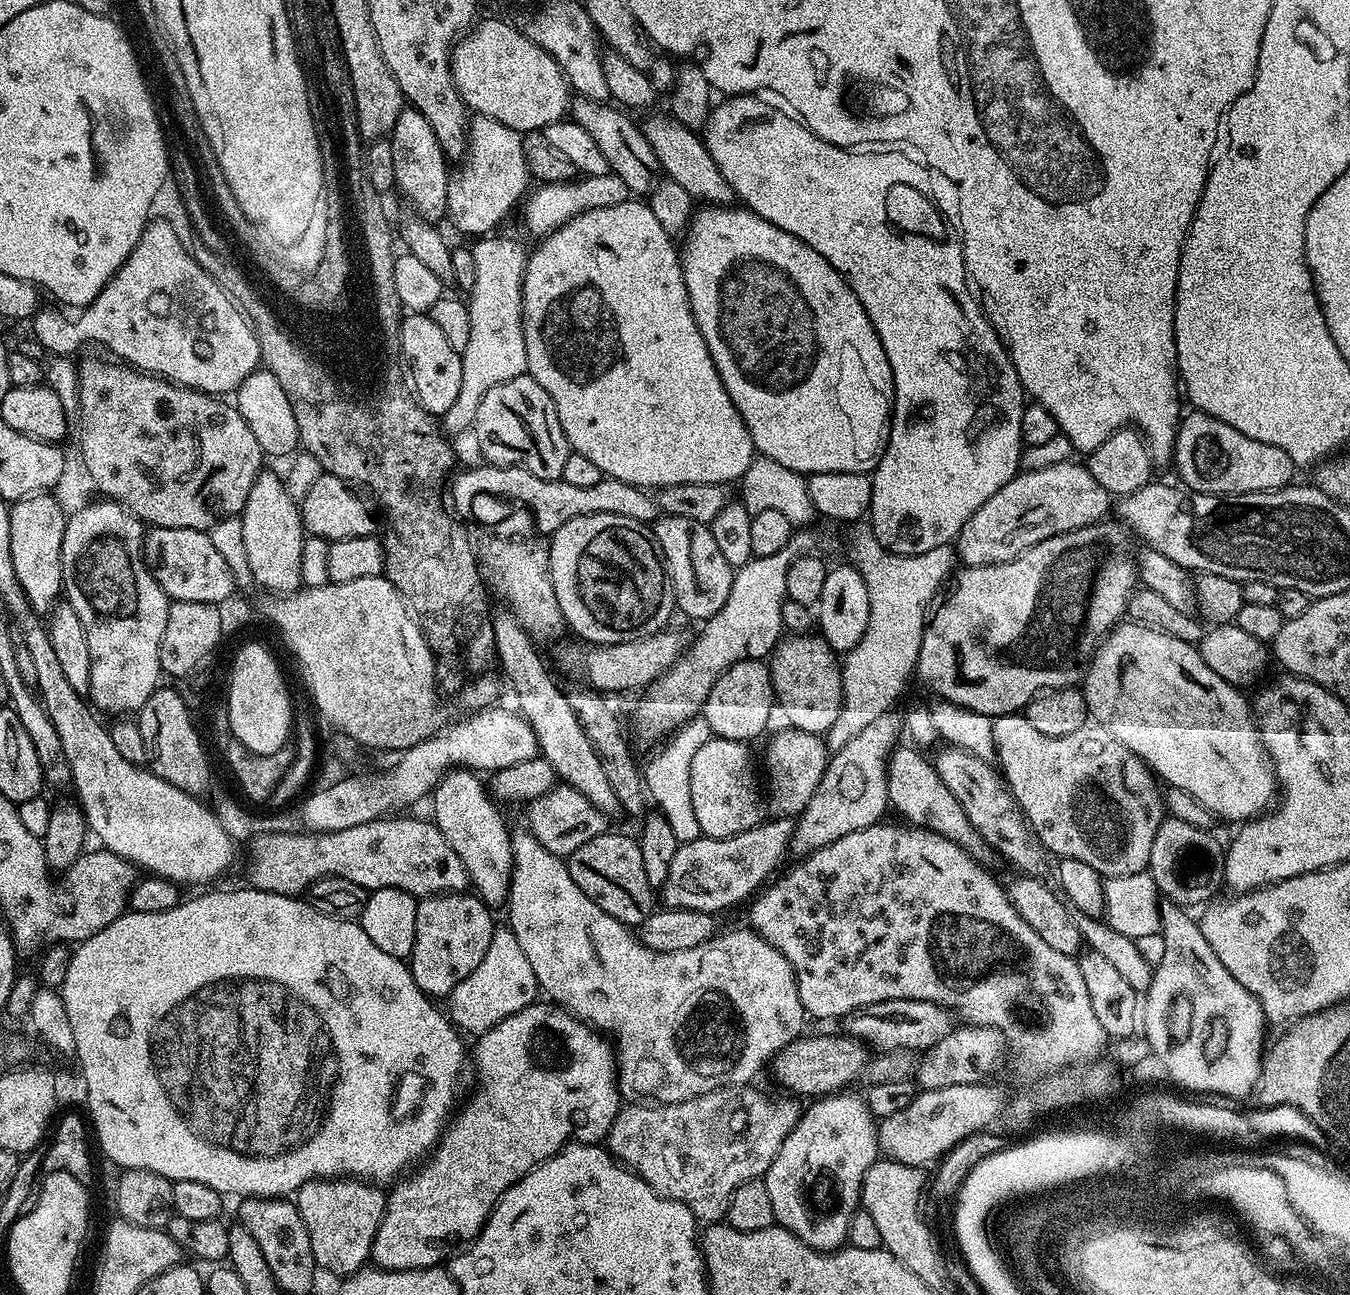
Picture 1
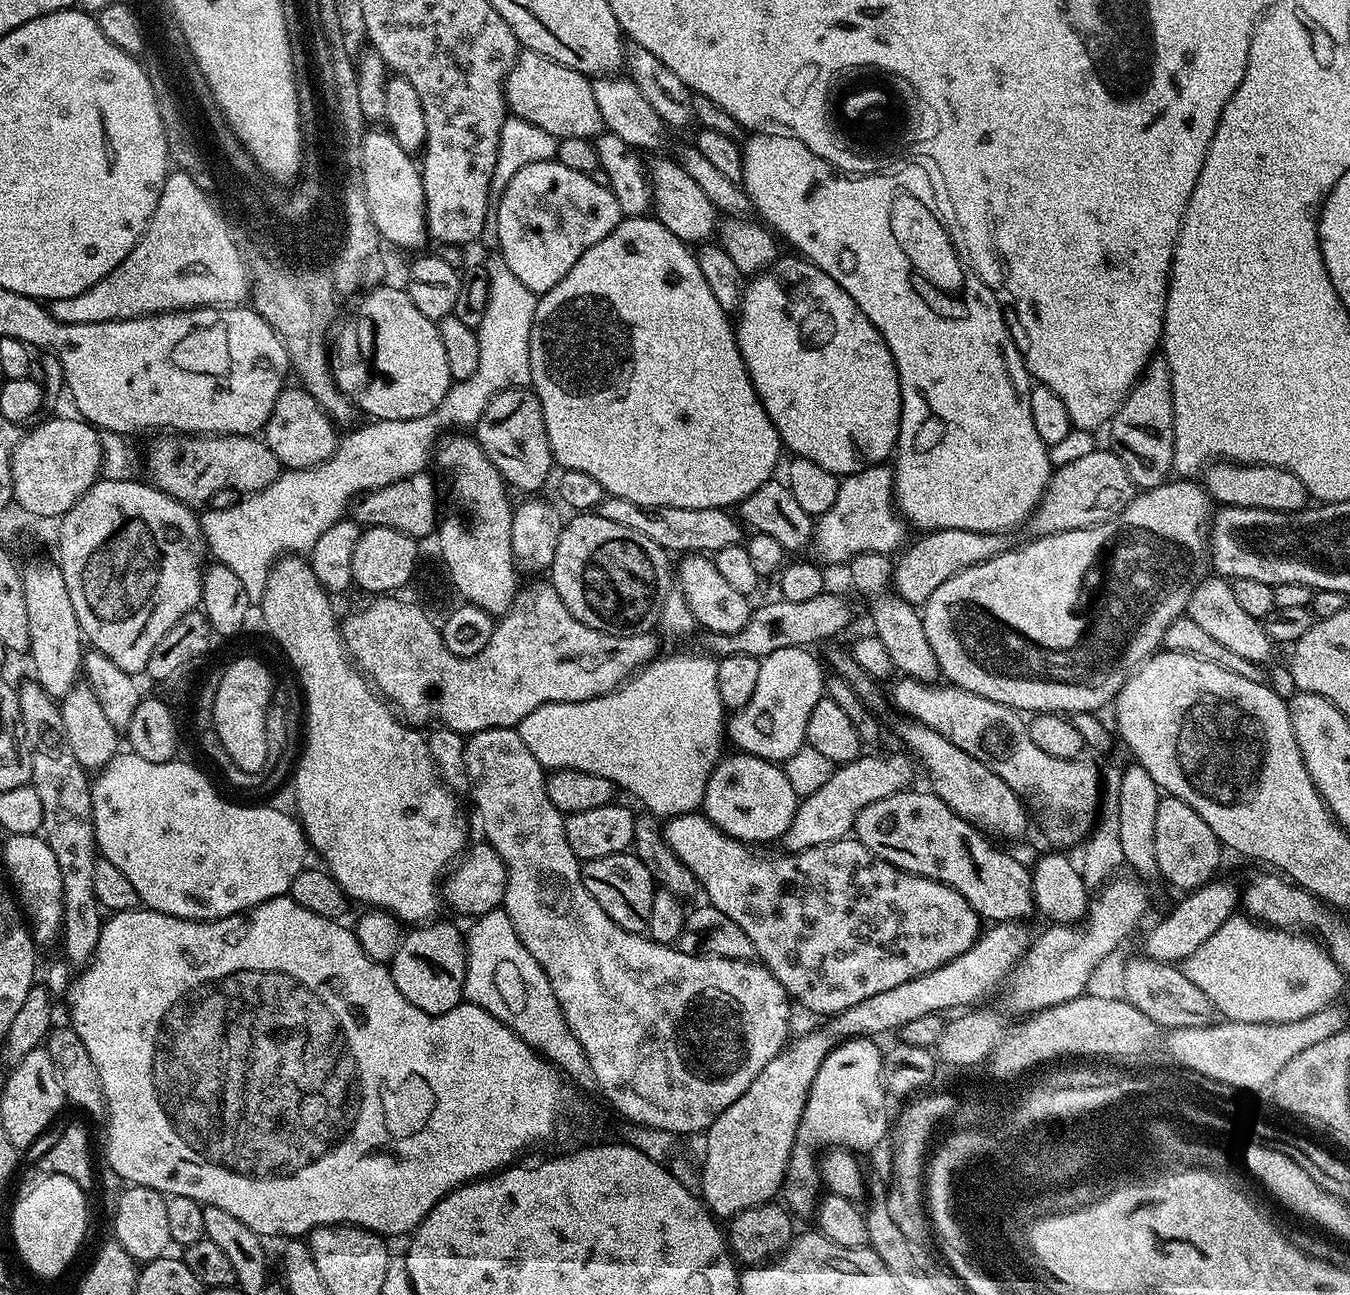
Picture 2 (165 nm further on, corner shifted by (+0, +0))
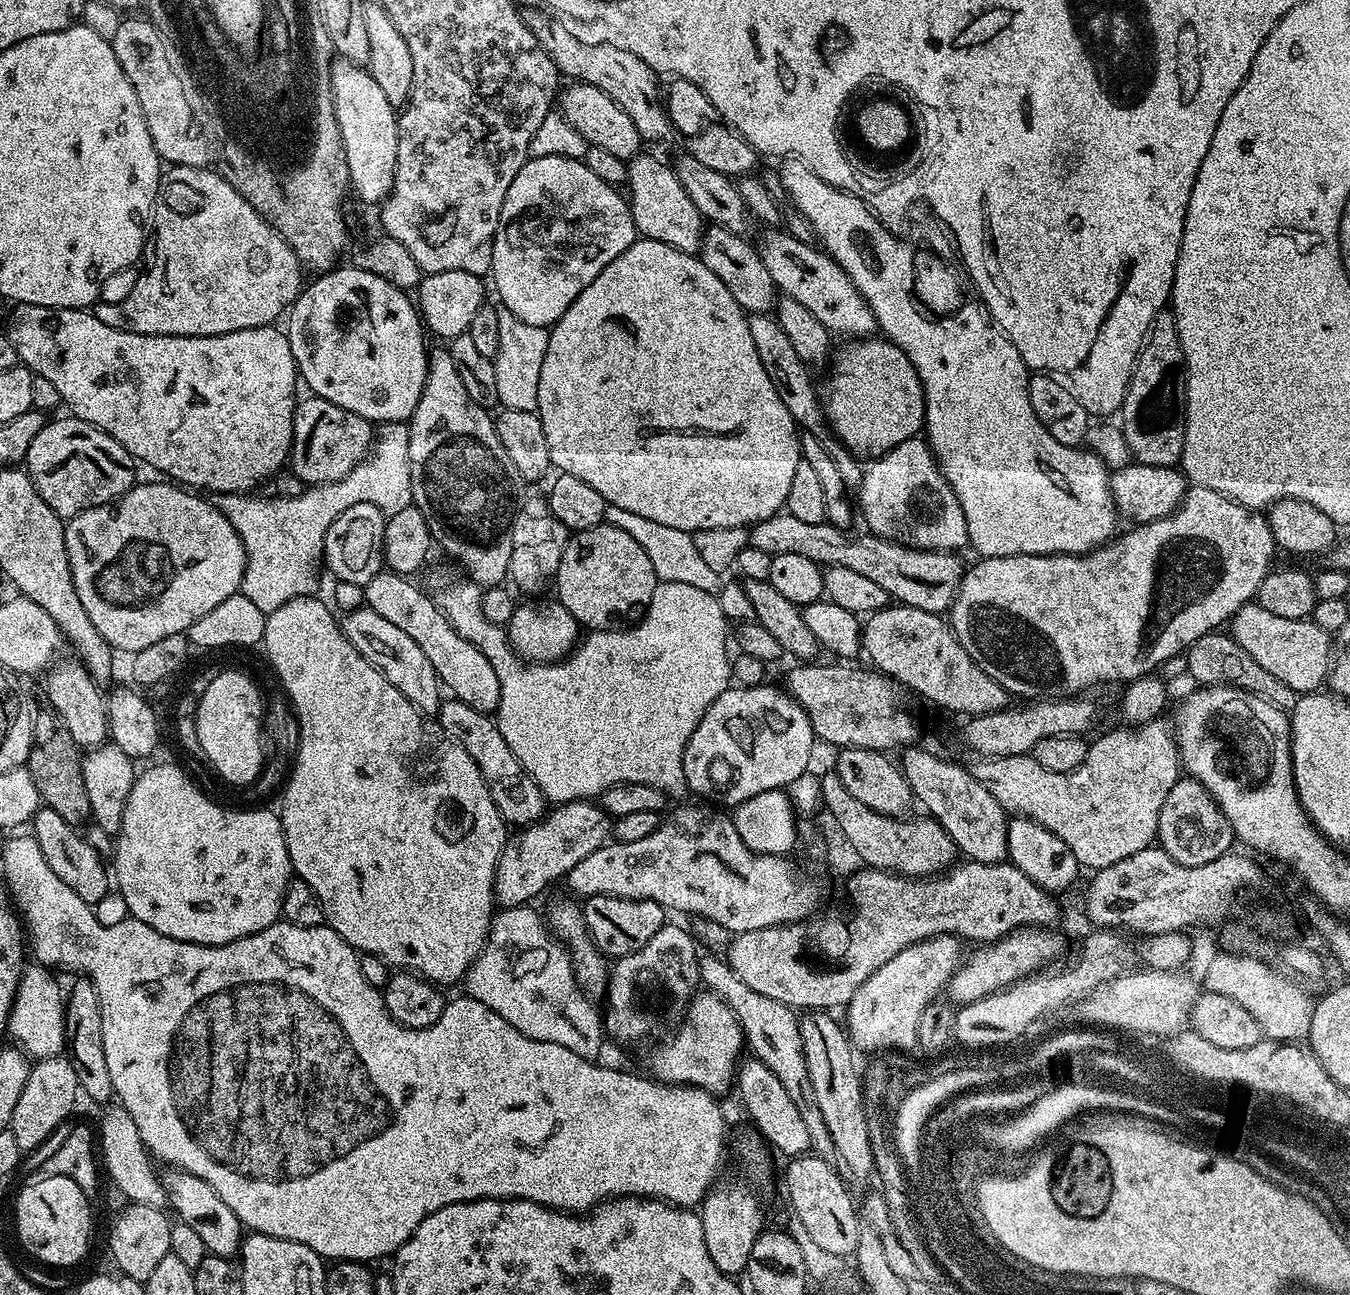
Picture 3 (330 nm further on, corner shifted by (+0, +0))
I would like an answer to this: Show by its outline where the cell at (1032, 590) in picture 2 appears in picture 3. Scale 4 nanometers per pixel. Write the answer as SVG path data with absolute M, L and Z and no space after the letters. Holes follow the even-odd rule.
M1195 486L1189 487L1180 507L1166 518L1149 524L1137 524L1129 529L1125 536L1117 535L1107 544L1082 556L985 556L977 559L977 564L965 571L950 609L952 632L958 642L962 642L962 650L966 650L966 654L970 654L970 658L974 658L974 662L978 662L978 666L1013 697L1067 700L1083 697L1099 684L1123 685L1142 675L1155 673L1167 659L1181 655L1194 642L1198 642L1202 634L1215 632L1227 625L1232 615L1255 597L1258 586L1262 586L1262 578L1273 571L1272 555L1278 552L1267 515L1244 508L1222 494L1214 494L1214 490Z

